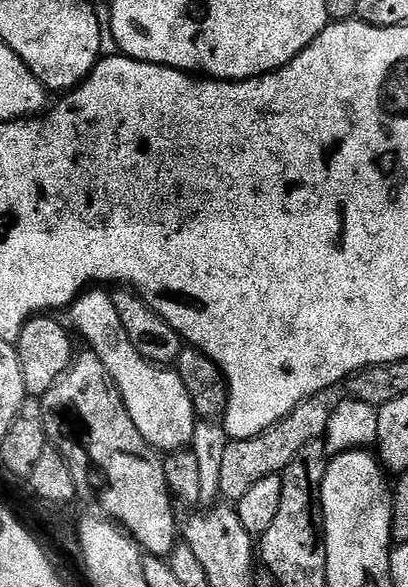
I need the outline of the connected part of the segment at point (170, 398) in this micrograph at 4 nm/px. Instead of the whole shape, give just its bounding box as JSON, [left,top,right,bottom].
[63,286,198,454]

